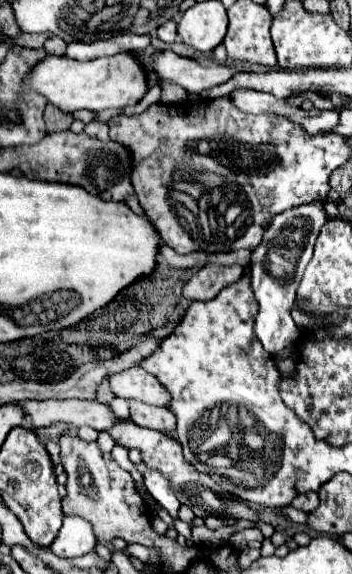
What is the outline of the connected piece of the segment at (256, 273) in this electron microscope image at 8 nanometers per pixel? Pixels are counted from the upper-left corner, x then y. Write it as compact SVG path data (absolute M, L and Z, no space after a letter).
M322 201L290 207L268 221L262 243L252 251L252 261L250 261L252 289L260 303L254 333L264 345L264 349L270 351L272 355L278 355L284 347L296 343L300 337L300 331L296 323L292 321L290 311L294 307L296 289L300 285L304 269L312 259L314 241L326 221L328 221L328 215L324 211Z

